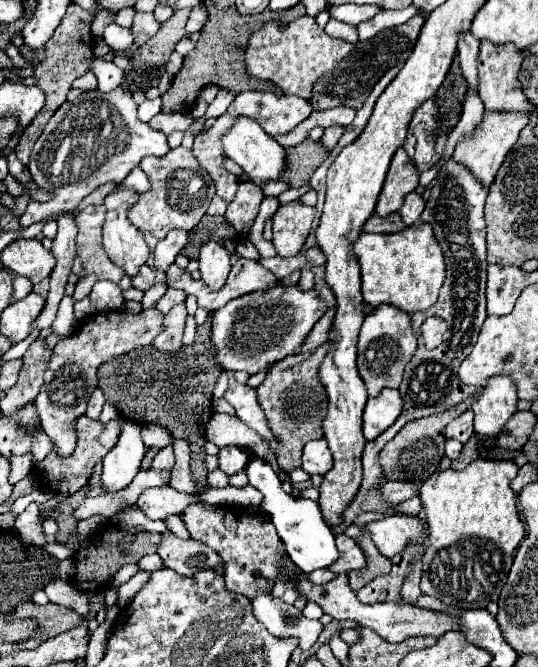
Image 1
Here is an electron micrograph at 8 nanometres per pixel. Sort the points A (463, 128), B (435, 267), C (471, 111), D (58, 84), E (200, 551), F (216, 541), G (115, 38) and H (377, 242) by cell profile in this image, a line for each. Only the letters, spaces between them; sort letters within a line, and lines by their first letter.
A C
B H
D
E
F
G

